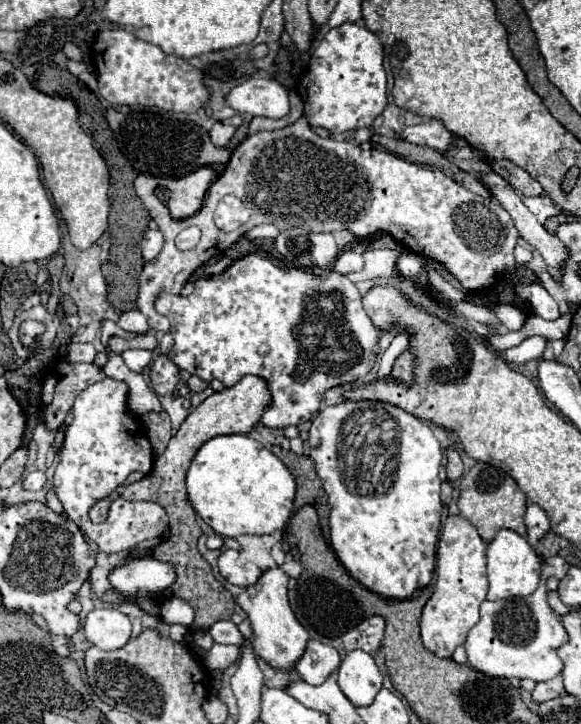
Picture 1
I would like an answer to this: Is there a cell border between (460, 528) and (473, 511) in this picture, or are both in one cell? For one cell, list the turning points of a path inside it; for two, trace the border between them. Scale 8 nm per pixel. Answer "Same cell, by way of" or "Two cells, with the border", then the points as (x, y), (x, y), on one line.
Two cells, with the border (460, 514), (462, 517), (465, 517), (468, 521), (470, 521), (472, 525), (474, 525), (474, 527), (478, 530), (480, 537), (488, 544)

